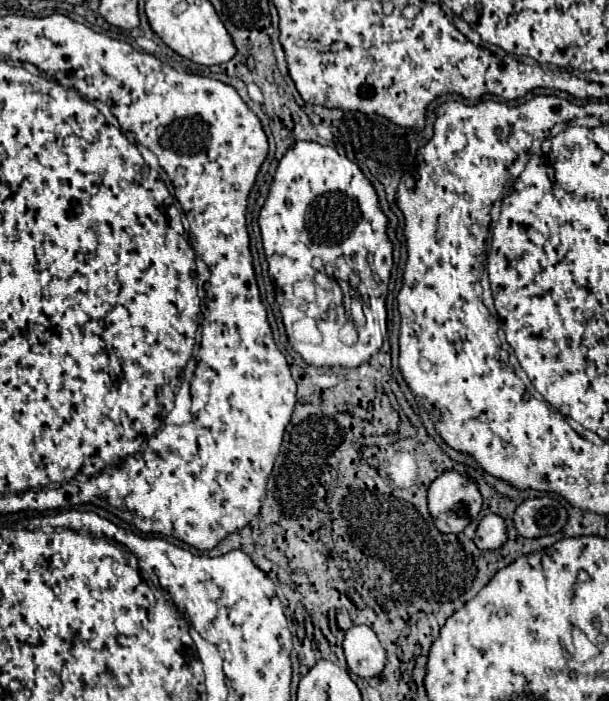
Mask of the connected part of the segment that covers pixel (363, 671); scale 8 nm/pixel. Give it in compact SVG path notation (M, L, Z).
M352 626L346 632L342 646L350 672L358 674L360 678L372 678L382 672L386 654L370 626Z

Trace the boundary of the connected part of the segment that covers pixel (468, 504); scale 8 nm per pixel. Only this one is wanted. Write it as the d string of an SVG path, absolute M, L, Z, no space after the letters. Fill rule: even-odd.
M444 472L428 488L428 510L444 534L460 534L482 508L476 484L458 472Z

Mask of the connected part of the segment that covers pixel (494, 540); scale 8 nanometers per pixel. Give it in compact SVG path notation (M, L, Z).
M488 514L480 520L476 528L476 536L478 540L474 542L480 550L498 550L506 542L506 524L500 516Z

